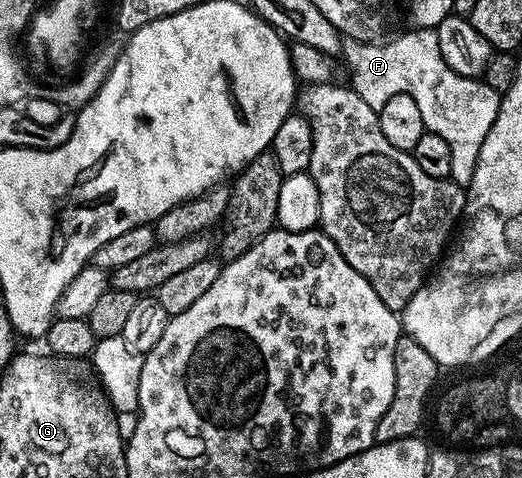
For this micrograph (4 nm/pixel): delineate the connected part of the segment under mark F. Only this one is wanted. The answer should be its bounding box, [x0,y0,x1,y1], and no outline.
[341,28,502,186]

